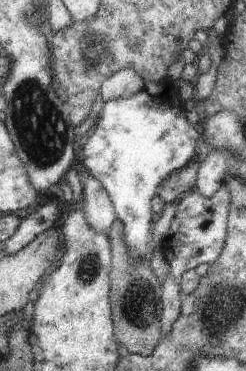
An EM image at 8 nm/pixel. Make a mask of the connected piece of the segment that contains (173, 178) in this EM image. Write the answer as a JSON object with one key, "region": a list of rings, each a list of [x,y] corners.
{"region":[[[192,159],[190,164],[179,169],[179,173],[172,173],[162,184],[158,185],[158,195],[164,203],[171,203],[175,199],[180,198],[185,193],[193,190],[200,162]]]}

